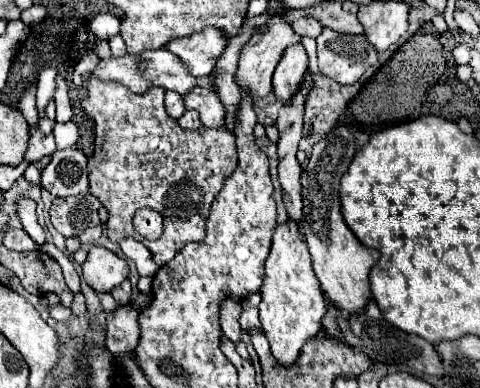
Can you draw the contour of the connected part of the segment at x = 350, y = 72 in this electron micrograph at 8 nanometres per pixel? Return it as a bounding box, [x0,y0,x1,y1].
[317,28,377,84]

